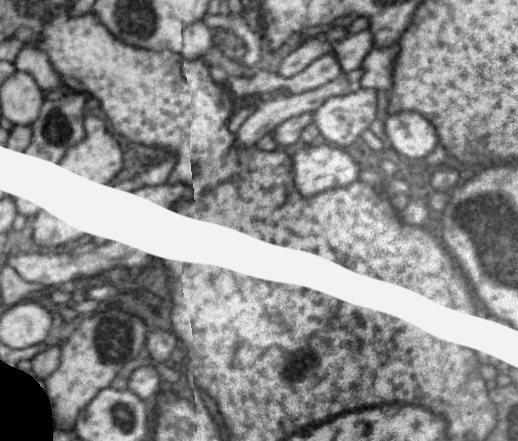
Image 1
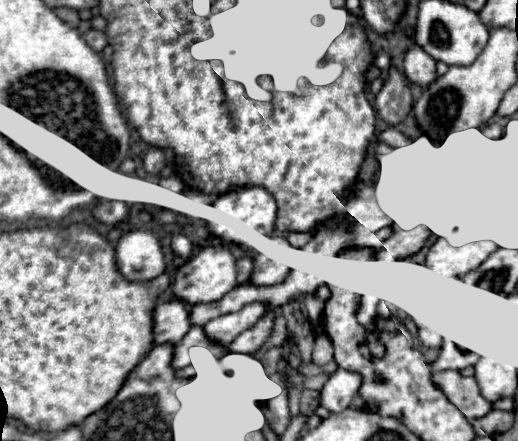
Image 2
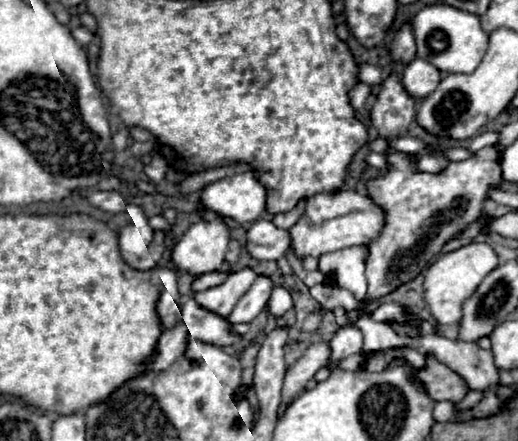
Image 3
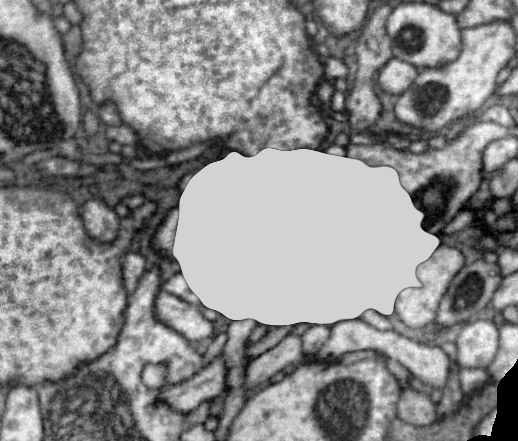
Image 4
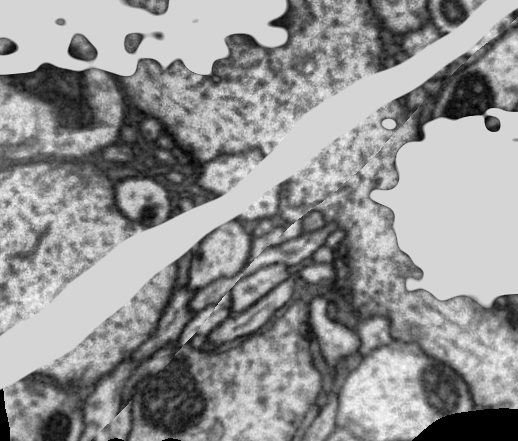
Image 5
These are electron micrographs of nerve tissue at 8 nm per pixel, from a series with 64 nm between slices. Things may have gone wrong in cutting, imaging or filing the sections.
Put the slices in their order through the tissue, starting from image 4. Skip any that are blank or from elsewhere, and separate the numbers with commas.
4, 3, 2, 1, 5

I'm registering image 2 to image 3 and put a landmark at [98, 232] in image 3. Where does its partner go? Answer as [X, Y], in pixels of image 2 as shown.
[95, 248]

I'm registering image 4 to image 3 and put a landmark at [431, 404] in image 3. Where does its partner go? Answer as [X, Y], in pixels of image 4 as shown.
[394, 402]

